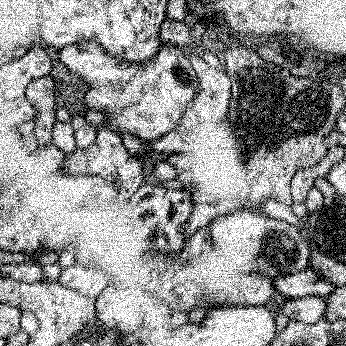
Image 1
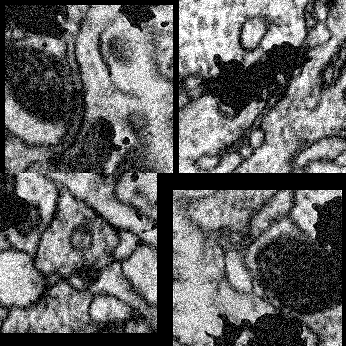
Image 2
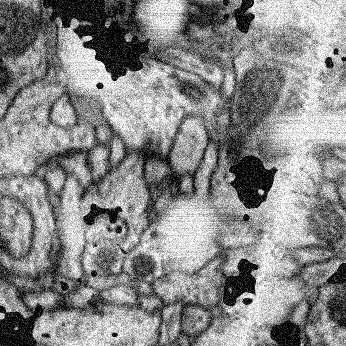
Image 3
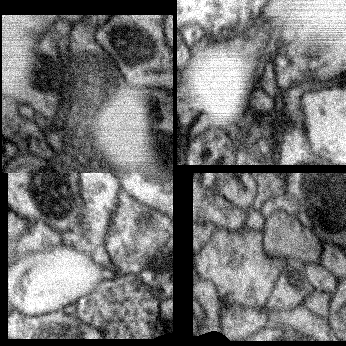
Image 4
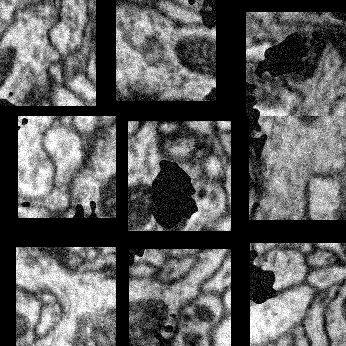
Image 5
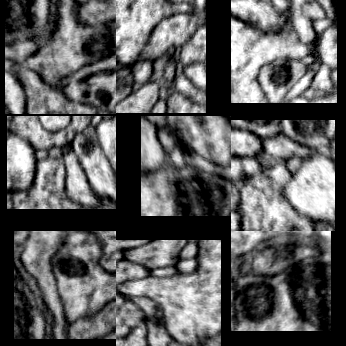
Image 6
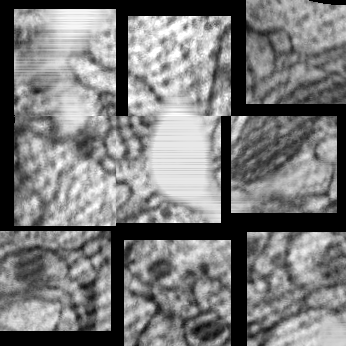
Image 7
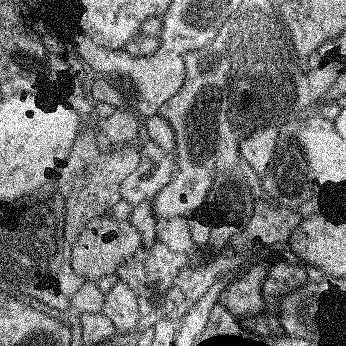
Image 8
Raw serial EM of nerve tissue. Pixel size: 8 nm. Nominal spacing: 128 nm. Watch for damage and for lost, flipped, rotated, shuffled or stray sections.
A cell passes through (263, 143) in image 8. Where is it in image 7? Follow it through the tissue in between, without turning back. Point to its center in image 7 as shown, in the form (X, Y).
(319, 258)

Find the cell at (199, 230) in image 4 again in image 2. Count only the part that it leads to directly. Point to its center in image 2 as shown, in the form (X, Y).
(127, 243)

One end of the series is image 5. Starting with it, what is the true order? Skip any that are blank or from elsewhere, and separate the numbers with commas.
5, 3, 1, 7, 6, 2, 4, 8

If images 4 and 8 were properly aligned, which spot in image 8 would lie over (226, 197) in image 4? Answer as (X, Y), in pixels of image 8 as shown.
(156, 194)

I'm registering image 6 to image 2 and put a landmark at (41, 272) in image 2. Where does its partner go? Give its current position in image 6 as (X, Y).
(18, 146)

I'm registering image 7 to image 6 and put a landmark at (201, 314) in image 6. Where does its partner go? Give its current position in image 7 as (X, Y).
(89, 219)

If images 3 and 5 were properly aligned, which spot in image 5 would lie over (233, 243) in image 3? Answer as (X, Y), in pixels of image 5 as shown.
(268, 192)

